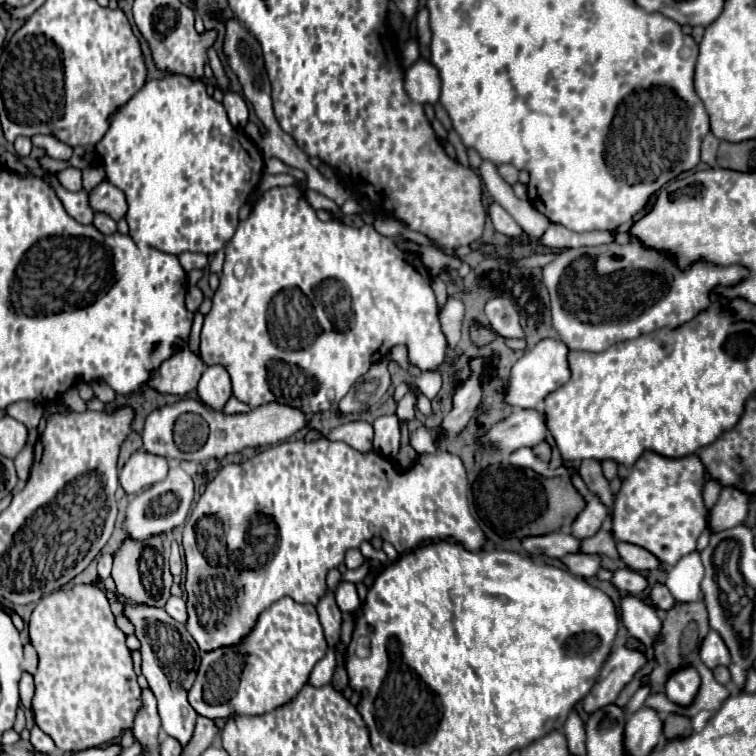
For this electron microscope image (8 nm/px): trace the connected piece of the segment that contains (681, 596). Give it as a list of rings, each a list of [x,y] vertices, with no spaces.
[[[698,550],[680,558],[676,566],[668,570],[666,586],[678,602],[694,602],[700,600],[700,582],[704,578],[704,566]]]

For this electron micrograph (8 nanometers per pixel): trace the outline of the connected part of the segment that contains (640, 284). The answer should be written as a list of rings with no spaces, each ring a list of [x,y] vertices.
[[[612,242],[612,244],[604,244],[604,246],[594,246],[594,248],[562,250],[560,256],[558,256],[554,262],[550,262],[550,264],[546,264],[546,266],[542,268],[542,274],[544,274],[544,284],[546,284],[548,292],[550,292],[550,302],[552,302],[552,324],[554,324],[554,328],[556,328],[556,332],[560,334],[560,340],[562,340],[570,350],[604,352],[604,350],[608,350],[608,346],[614,346],[616,342],[638,338],[638,336],[648,334],[648,332],[654,332],[654,330],[658,330],[658,328],[662,328],[662,326],[674,328],[674,326],[680,326],[680,324],[692,320],[700,310],[704,310],[704,308],[710,306],[710,300],[712,300],[710,290],[712,290],[714,286],[720,286],[720,284],[722,284],[722,286],[736,284],[738,280],[742,280],[742,278],[748,274],[748,270],[742,268],[742,266],[726,266],[726,268],[724,268],[724,266],[712,266],[712,264],[706,264],[706,262],[698,262],[698,264],[694,264],[688,272],[680,272],[680,270],[676,268],[676,264],[674,264],[672,258],[662,256],[662,254],[658,254],[656,250],[648,250],[648,248],[644,248],[640,242],[628,242],[628,244],[614,244],[614,242]]]

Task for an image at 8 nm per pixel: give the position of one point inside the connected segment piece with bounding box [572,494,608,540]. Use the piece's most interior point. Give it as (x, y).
(590, 519)

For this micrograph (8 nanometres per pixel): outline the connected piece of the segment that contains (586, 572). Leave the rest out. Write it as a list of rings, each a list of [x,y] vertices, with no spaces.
[[[568,554],[562,558],[562,562],[568,566],[568,570],[576,576],[596,576],[598,570],[602,568],[602,558],[598,554]]]

